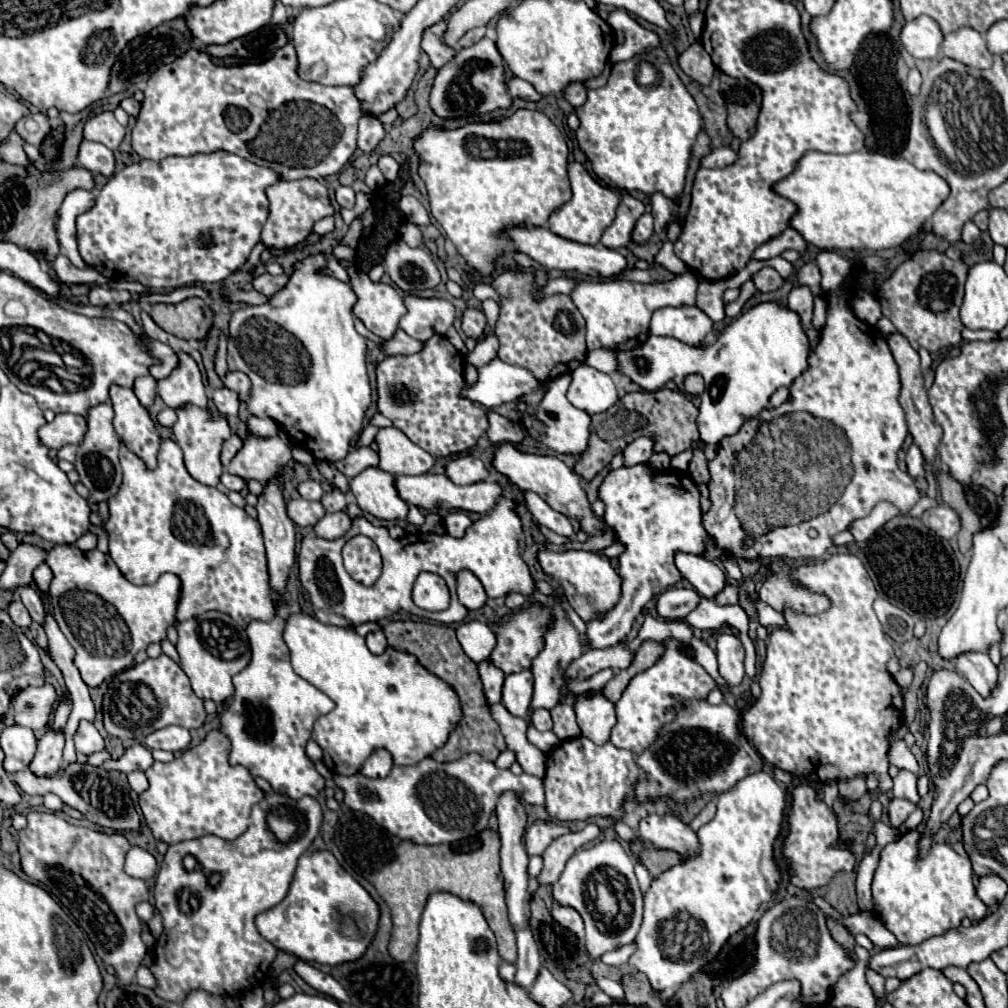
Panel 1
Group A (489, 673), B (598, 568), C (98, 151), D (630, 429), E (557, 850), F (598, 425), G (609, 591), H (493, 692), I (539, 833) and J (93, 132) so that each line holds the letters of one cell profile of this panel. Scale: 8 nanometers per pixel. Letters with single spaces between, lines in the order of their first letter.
A H
B G
C
D F
E
I
J

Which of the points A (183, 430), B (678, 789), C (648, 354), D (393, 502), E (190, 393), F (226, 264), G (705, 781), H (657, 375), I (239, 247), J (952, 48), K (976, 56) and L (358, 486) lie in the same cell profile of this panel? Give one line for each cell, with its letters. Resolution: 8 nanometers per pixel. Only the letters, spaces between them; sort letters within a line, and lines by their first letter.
A
B G
C H
D L
E
F I
J K

